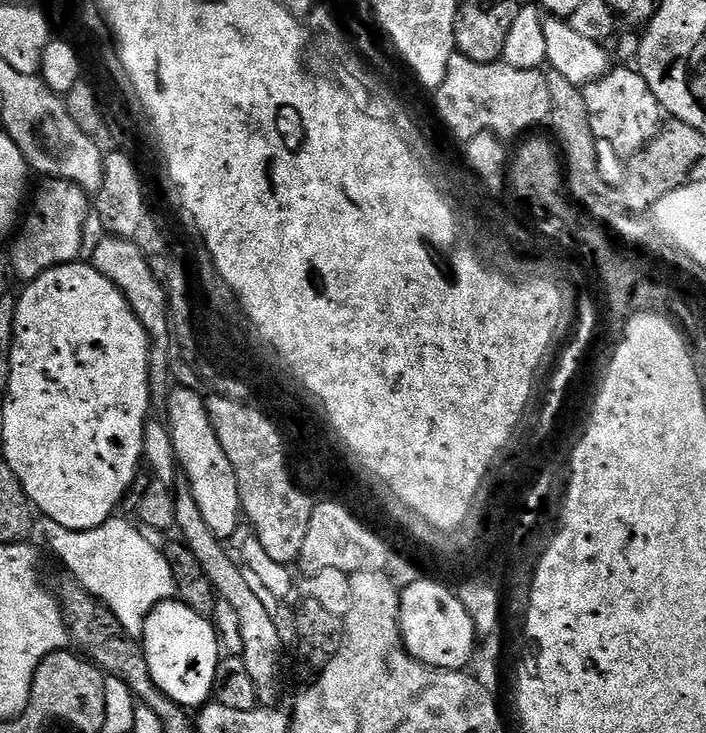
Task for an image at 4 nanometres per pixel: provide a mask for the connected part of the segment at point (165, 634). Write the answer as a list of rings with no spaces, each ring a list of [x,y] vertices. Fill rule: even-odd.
[[[179,598],[167,600],[150,610],[144,623],[142,643],[152,680],[163,696],[169,696],[175,704],[181,704],[189,710],[199,710],[213,699],[216,691],[216,671],[222,659],[222,645],[216,634],[216,625],[209,617],[196,613]]]

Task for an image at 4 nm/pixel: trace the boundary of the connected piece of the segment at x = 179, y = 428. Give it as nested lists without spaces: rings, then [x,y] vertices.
[[[173,387],[169,391],[166,401],[166,423],[170,438],[174,442],[176,463],[183,479],[185,476],[192,487],[191,503],[196,511],[202,514],[206,526],[215,536],[227,538],[235,534],[240,520],[242,524],[238,478],[234,478],[234,466],[230,466],[230,458],[226,458],[222,442],[218,442],[218,434],[214,434],[205,397],[200,397],[195,392],[195,387],[179,387]]]

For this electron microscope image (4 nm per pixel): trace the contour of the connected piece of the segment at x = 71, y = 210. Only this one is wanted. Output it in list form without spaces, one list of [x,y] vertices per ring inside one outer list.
[[[48,178],[43,183],[36,192],[32,213],[23,217],[11,241],[12,271],[17,281],[31,282],[46,270],[79,261],[80,251],[84,248],[84,227],[88,224],[88,212],[90,216],[89,193],[69,180]]]

